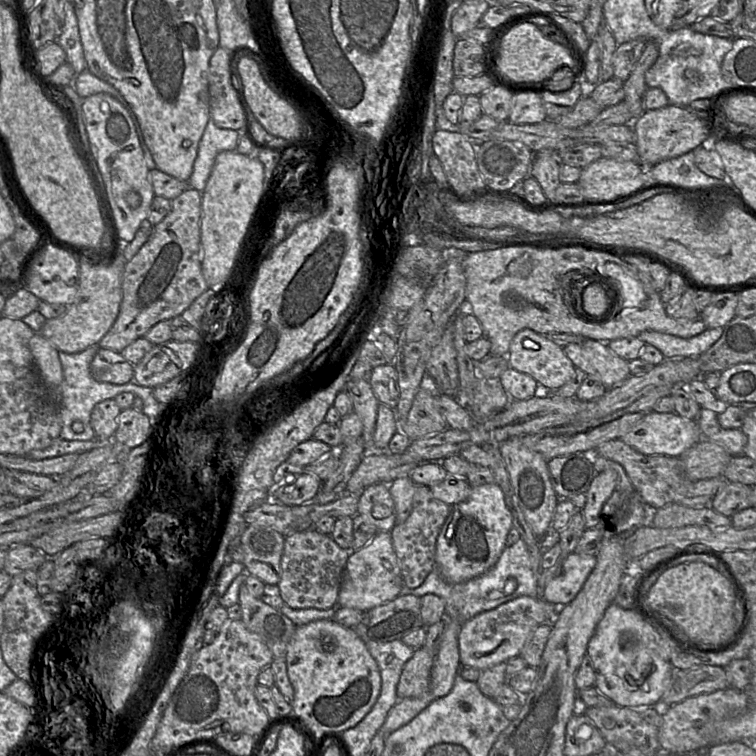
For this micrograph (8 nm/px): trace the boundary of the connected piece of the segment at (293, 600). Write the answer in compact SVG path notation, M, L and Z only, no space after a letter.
M311 528L286 536L281 557L279 587L284 603L293 609L326 610L338 600L342 573L350 552L340 548L330 535Z

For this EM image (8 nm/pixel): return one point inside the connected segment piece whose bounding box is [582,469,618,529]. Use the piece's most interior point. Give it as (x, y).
(604, 483)

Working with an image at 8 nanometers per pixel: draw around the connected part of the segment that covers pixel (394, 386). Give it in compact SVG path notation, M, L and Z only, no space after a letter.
M393 364L373 368L369 384L379 404L395 410L399 401L399 387L397 371Z

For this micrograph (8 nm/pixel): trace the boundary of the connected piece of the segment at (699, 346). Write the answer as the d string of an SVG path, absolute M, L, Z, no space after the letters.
M723 327L707 328L696 336L682 338L672 334L648 330L640 333L639 338L645 344L658 348L665 359L682 359L685 357L698 357L718 341L722 333Z

